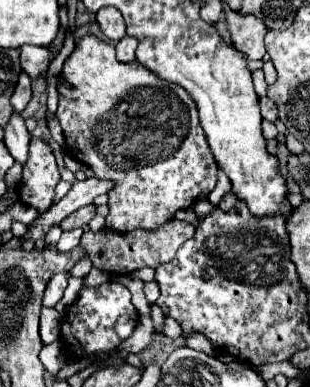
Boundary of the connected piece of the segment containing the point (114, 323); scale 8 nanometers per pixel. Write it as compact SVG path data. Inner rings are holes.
M121 283L87 287L79 291L75 303L65 311L61 319L61 337L69 343L71 353L77 357L103 357L111 351L111 347L117 347L135 331L137 319L139 315L131 303L131 293Z

